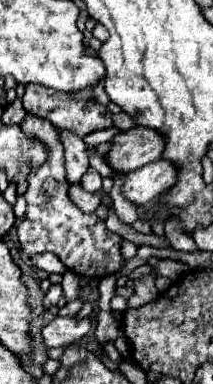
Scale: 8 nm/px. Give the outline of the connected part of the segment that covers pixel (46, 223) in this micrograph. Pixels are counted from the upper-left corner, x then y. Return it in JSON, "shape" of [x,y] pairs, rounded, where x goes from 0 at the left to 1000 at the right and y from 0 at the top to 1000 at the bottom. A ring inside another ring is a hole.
{"shape":[[[122,294],[122,310],[103,315],[103,336],[122,346],[150,346],[188,367],[207,367],[216,383],[235,388],[216,430],[197,430],[178,445],[141,451],[131,461],[131,492],[113,503],[131,544],[113,570],[75,591],[103,659],[150,669],[169,659],[244,654],[282,669],[282,680],[329,706],[366,711],[376,721],[479,727],[479,721],[563,711],[592,690],[592,674],[563,659],[582,622],[554,607],[507,602],[488,570],[460,570],[451,555],[394,555],[319,518],[300,388],[254,326],[235,326],[225,315],[197,315],[197,305],[141,305],[141,294]]]}

